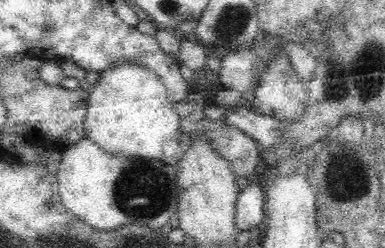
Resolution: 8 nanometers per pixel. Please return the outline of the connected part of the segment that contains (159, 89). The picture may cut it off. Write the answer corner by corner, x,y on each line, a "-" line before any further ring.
135,63
114,64
99,73
97,82
89,91
85,120
78,134
89,137
111,155
161,159
165,164
176,166
191,140
189,140
190,136
181,130
174,102
169,100
167,87
161,79
157,78
157,74

